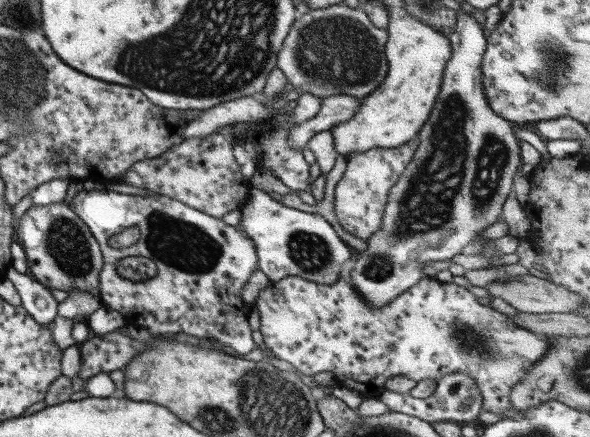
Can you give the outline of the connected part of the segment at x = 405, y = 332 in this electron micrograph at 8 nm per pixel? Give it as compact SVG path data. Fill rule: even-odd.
M286 276L281 280L270 281L267 287L259 293L255 303L252 306L257 308L260 314L260 333L263 335L266 347L270 348L278 359L285 360L289 364L293 364L303 374L312 377L319 372L333 372L336 384L356 390L364 396L374 396L377 398L381 392L385 390L384 381L388 378L401 375L411 380L421 382L421 380L433 380L439 382L444 376L460 372L470 376L476 382L478 390L482 396L482 410L499 414L501 412L513 411L510 403L510 392L516 384L519 384L526 377L526 372L534 366L538 360L542 360L546 355L546 350L550 348L551 336L544 334L532 333L529 329L521 328L509 315L505 315L491 308L486 301L475 296L469 289L459 286L455 283L442 283L437 278L421 278L417 284L402 292L397 296L396 300L392 300L389 304L381 308L370 306L364 298L354 289L352 281L338 278L333 284L317 284L310 280L305 280L300 276Z

